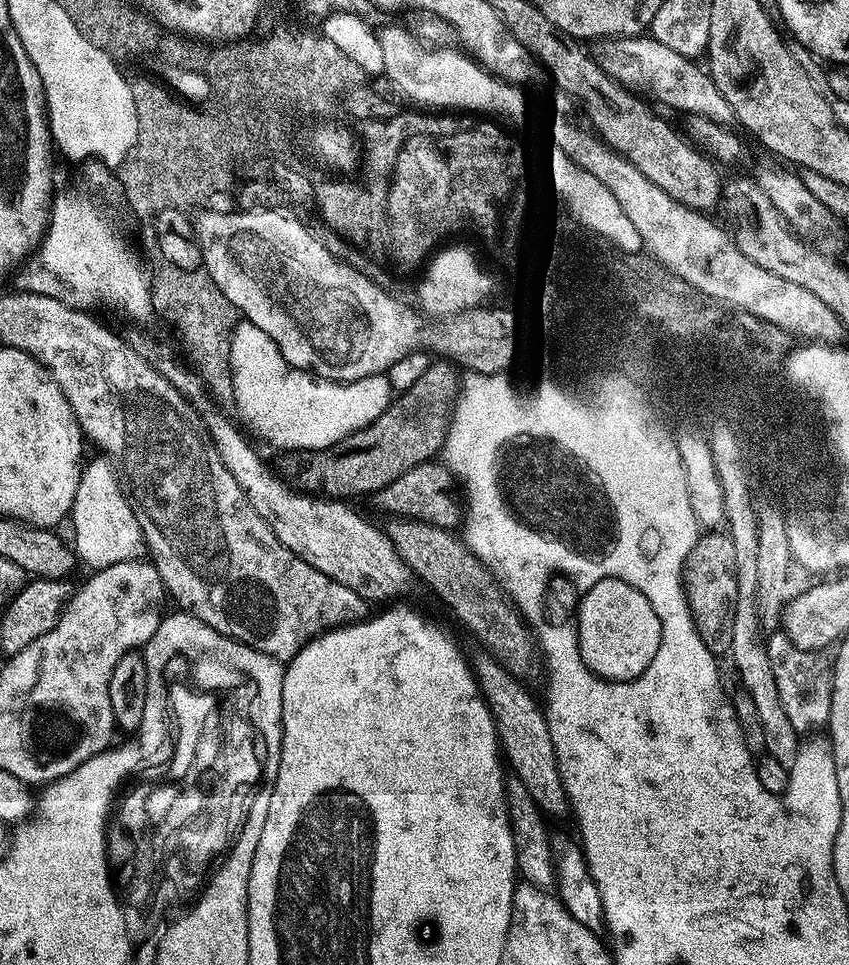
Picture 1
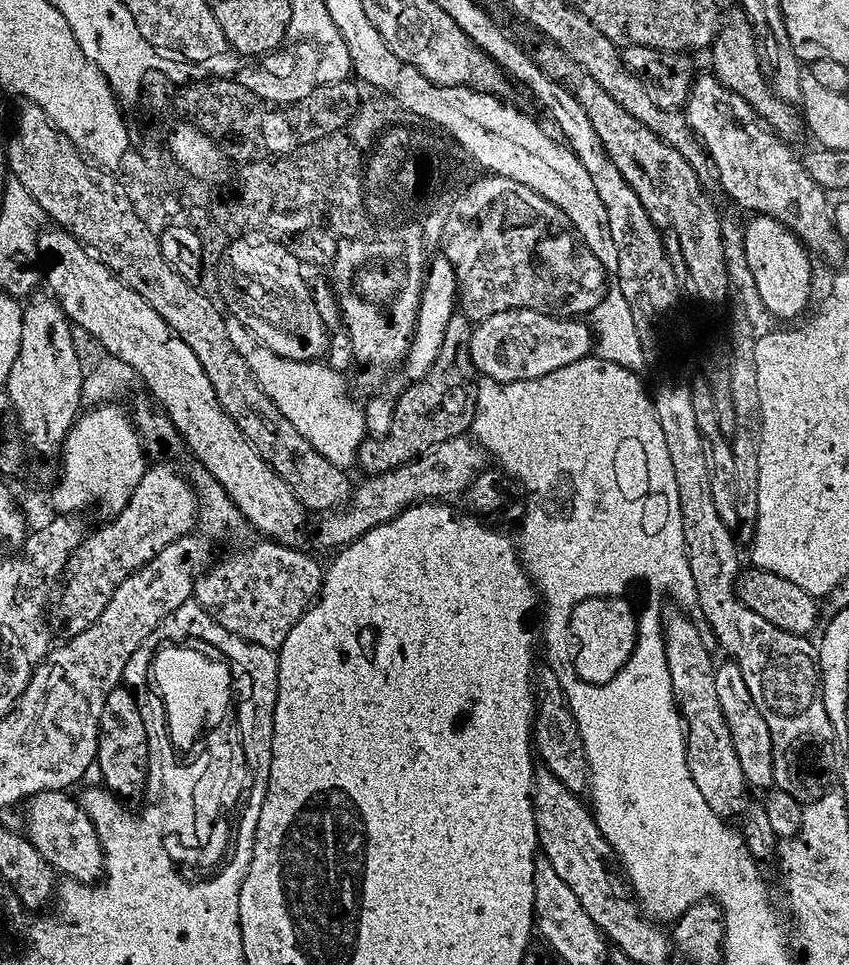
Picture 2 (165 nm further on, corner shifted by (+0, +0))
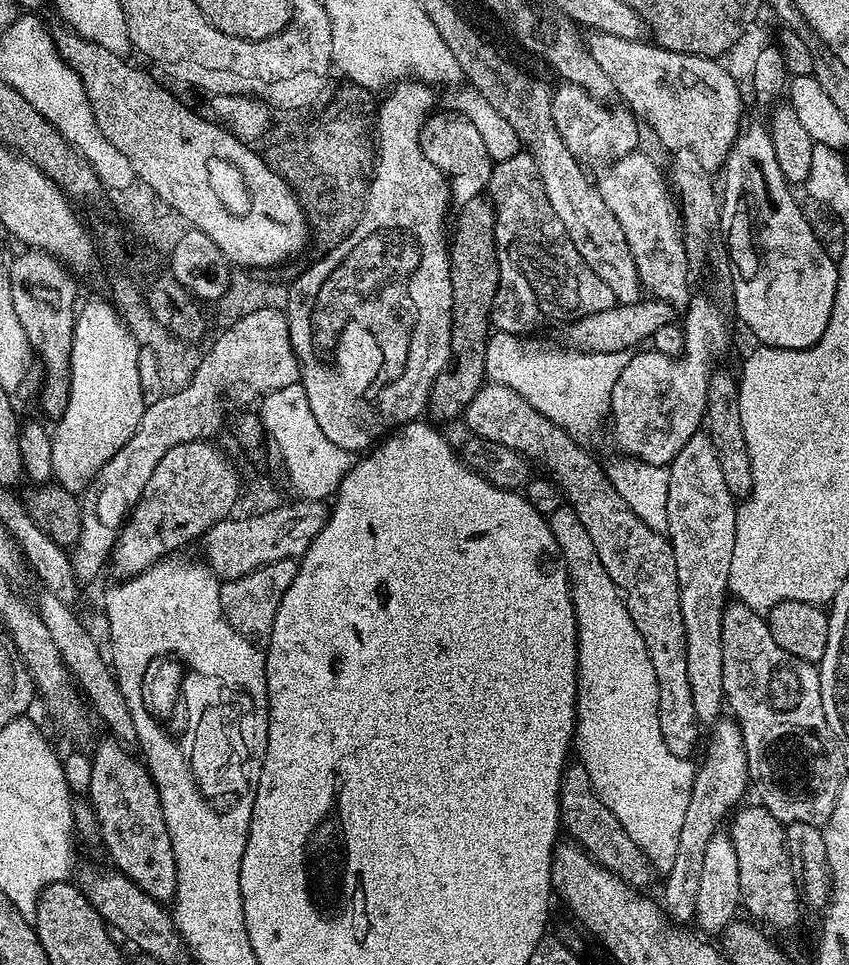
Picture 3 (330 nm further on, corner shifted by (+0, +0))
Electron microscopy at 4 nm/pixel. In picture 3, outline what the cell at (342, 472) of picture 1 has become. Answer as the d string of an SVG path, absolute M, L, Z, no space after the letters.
M481 194L460 206L456 213L456 229L453 232L451 229L448 246L452 287L452 359L450 370L440 372L428 391L426 412L433 416L433 421L452 420L455 416L457 419L485 383L492 299L500 281L500 263L496 257L496 211L491 200Z

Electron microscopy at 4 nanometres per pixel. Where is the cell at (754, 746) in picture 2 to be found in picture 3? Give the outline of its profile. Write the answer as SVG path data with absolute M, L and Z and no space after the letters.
M722 716L713 724L711 731L712 738L706 748L704 762L692 779L690 802L687 803L679 832L678 850L666 874L663 903L667 915L675 923L693 921L707 843L721 829L722 820L729 815L728 808L735 809L742 802L740 800L748 787L748 761L740 724L733 717Z

